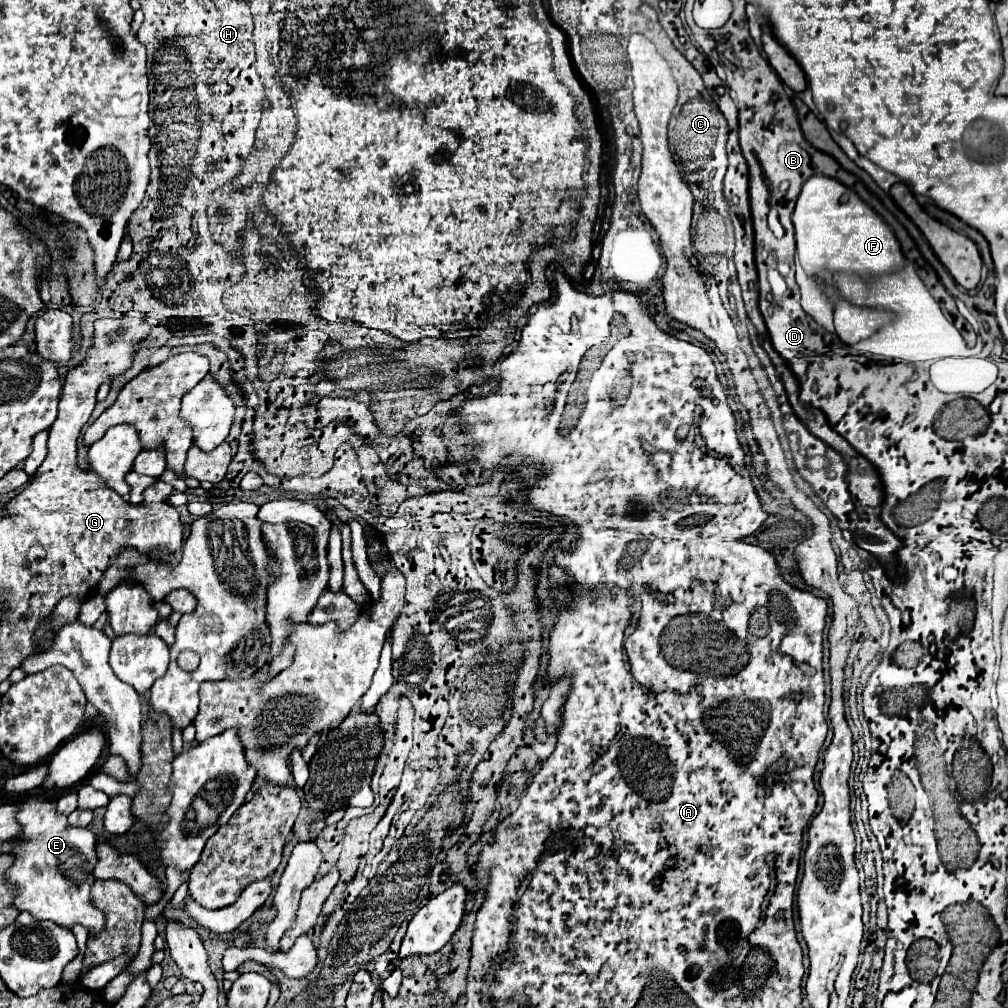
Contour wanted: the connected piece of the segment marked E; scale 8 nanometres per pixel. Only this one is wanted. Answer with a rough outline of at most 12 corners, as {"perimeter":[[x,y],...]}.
{"perimeter":[[55,803],[17,813],[15,907],[59,927],[105,929],[91,901],[97,839]]}

